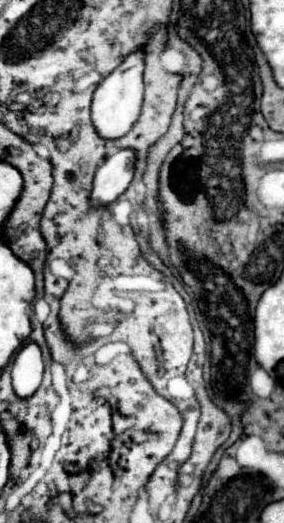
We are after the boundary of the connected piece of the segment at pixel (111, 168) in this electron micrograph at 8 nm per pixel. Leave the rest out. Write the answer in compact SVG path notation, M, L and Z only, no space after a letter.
M116 149L114 153L110 153L110 157L98 167L94 175L90 199L100 201L102 205L116 201L128 189L134 177L134 165L136 165L134 149Z

